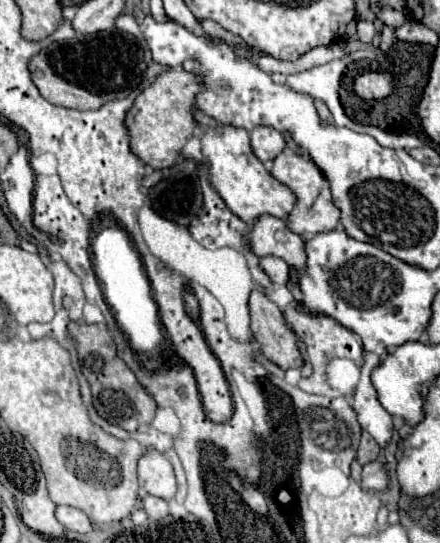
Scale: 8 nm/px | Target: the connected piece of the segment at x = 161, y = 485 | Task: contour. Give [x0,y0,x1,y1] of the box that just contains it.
[138,448,176,500]

